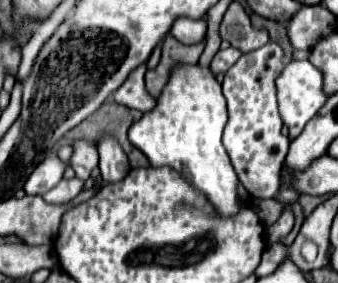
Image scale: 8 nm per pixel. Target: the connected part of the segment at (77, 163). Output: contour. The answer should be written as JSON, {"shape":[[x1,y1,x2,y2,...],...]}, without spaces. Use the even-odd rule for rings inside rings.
{"shape":[[76,140,74,144,74,154,70,158,70,166,76,172,76,178,88,180,90,172,98,166,98,150,90,140]]}

